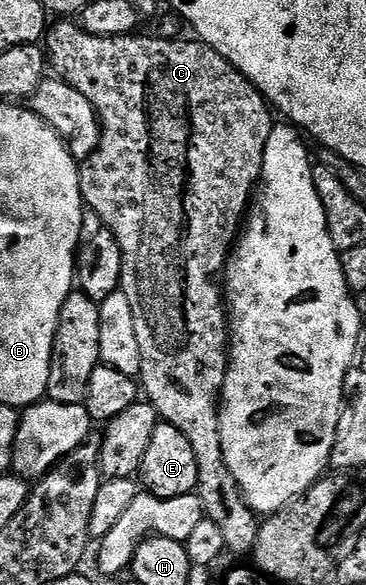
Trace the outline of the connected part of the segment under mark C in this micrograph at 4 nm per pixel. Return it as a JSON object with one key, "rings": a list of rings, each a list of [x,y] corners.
{"rings":[[[58,20],[49,27],[48,37],[44,42],[44,50],[48,55],[48,66],[57,77],[69,86],[74,86],[80,96],[88,99],[94,111],[98,113],[98,123],[102,125],[102,143],[98,151],[87,162],[81,163],[78,171],[82,201],[96,216],[100,216],[103,227],[116,236],[122,253],[122,284],[120,292],[128,296],[128,304],[132,304],[132,320],[136,320],[136,344],[140,344],[140,360],[142,373],[140,386],[144,391],[147,403],[154,406],[159,419],[172,428],[180,428],[184,436],[188,436],[188,444],[192,444],[192,452],[196,452],[196,468],[198,469],[197,495],[201,498],[203,512],[209,525],[220,528],[220,536],[224,540],[226,550],[242,558],[253,555],[256,536],[260,525],[259,515],[251,510],[246,497],[242,495],[240,484],[236,484],[236,476],[228,472],[228,464],[224,464],[224,448],[220,444],[218,431],[218,415],[220,413],[220,395],[226,379],[226,363],[228,361],[228,310],[224,305],[224,290],[214,283],[214,277],[221,275],[226,269],[226,260],[240,234],[244,215],[252,202],[252,195],[259,185],[262,176],[262,161],[264,148],[268,144],[268,136],[272,125],[271,107],[262,93],[239,72],[220,52],[207,46],[205,42],[191,40],[170,41],[168,39],[149,36],[141,38],[138,32],[133,34],[118,34],[115,38],[105,38],[99,34],[90,34],[82,29],[74,20]]]}

